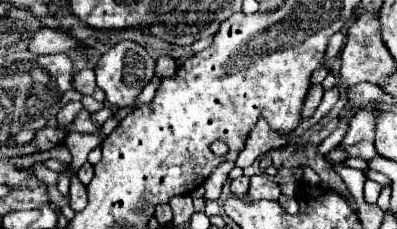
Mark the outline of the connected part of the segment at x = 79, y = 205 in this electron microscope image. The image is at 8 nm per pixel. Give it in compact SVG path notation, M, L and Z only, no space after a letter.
M73 175L71 177L71 191L69 191L69 197L71 197L71 209L73 211L81 211L85 209L87 205L87 191L85 191L85 185Z

